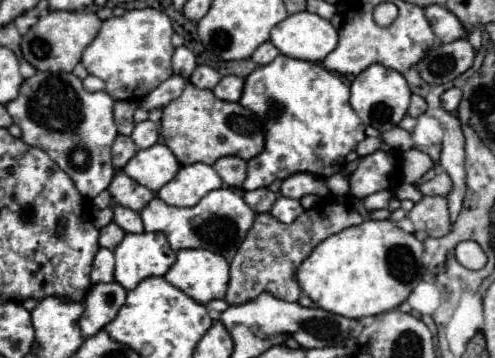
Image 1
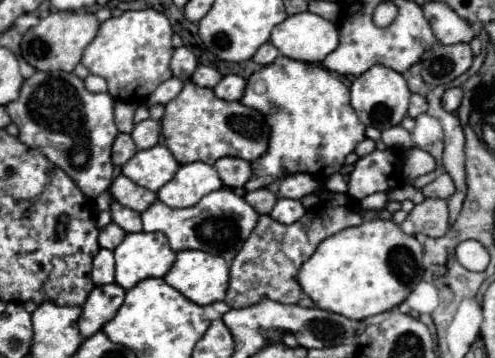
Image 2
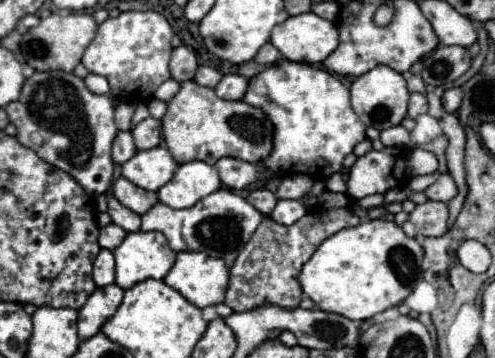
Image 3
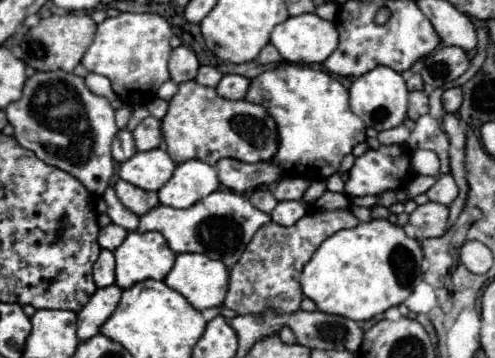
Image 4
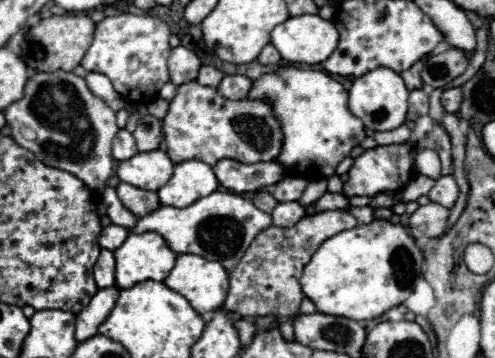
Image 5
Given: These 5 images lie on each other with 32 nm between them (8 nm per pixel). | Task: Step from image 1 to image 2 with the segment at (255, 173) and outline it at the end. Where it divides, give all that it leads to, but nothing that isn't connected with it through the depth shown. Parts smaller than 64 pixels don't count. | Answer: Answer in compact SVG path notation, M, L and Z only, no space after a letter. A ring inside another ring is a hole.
M278 56L272 64L246 80L240 102L260 112L270 128L268 150L258 160L250 162L252 178L244 184L244 190L264 188L270 182L296 172L326 180L342 170L344 158L366 138L366 126L350 106L348 86L318 64Z

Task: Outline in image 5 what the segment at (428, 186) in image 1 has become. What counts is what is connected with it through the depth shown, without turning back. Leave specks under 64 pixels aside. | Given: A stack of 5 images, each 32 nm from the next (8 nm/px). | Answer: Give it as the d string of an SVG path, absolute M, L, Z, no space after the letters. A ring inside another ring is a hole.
M440 176L434 184L434 188L428 192L428 198L432 202L438 202L446 208L452 208L452 204L458 198L458 184L452 176Z

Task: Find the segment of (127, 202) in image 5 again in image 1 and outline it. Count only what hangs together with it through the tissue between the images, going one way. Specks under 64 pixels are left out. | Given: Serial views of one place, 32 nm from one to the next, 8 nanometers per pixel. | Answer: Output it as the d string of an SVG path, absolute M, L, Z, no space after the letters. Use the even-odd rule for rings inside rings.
M122 170L112 178L108 192L112 194L112 200L116 204L132 208L136 212L140 208L144 208L144 204L148 204L148 200L152 200L152 196L156 196L152 190L144 188L142 184L138 184L130 176L126 176Z

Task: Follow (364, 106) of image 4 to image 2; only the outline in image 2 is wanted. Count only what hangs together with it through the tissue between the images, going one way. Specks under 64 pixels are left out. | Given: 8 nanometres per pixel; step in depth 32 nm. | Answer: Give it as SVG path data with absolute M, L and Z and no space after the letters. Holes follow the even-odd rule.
M380 64L372 66L370 70L360 74L352 82L350 92L352 92L350 104L352 104L354 112L358 114L358 118L366 126L374 126L374 128L378 128L382 132L382 130L388 130L392 126L398 126L402 122L402 118L406 116L408 100L410 100L410 90L408 90L408 84L406 84L404 76L398 74L392 68L386 68L386 66L380 66Z

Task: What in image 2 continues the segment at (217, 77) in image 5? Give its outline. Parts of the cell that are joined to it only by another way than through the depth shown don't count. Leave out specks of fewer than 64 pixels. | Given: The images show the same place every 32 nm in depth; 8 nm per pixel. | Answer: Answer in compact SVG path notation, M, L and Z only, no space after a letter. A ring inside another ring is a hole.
M198 66L190 80L192 80L196 86L200 86L200 88L214 88L214 86L220 82L220 78L222 78L222 76L220 76L218 70L214 70L214 68L210 68L210 66Z

